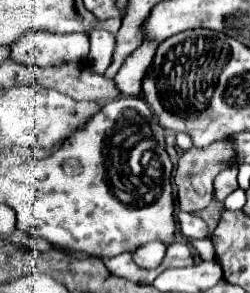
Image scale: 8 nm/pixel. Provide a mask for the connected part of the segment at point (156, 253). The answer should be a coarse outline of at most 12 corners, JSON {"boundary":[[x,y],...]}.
{"boundary":[[152,241],[134,253],[134,263],[152,269],[162,261],[166,247]]}

